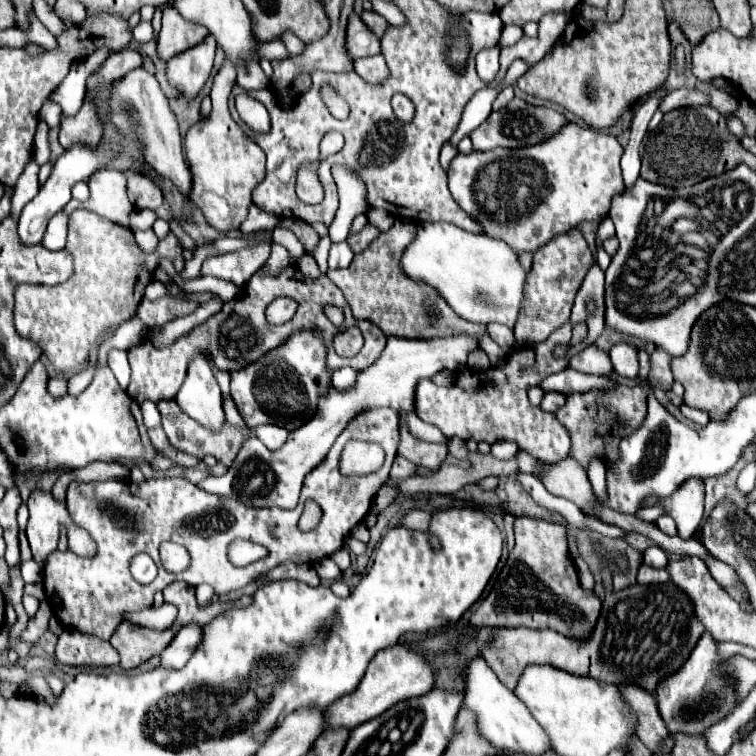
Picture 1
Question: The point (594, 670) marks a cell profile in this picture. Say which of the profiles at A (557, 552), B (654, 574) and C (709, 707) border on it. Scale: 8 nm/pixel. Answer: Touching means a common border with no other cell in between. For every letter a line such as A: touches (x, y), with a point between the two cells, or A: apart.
A: touches (555, 630)
B: touches (653, 583)
C: touches (681, 666)

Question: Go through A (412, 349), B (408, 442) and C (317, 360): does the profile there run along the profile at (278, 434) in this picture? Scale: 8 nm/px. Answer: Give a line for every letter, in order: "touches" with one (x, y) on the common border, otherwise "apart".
A: touches (265, 445)
B: apart
C: touches (274, 424)

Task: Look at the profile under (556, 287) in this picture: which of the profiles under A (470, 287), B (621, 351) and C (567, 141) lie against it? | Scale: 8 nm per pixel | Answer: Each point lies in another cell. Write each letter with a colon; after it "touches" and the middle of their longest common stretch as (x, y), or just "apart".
A: touches (522, 301)
B: apart
C: touches (553, 238)

